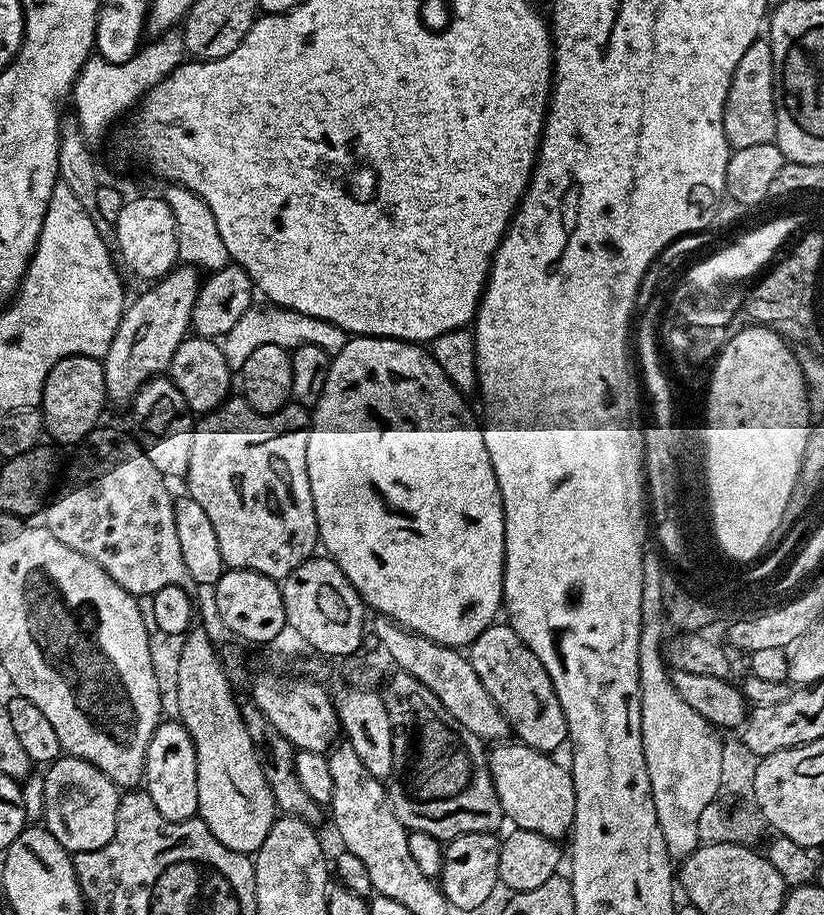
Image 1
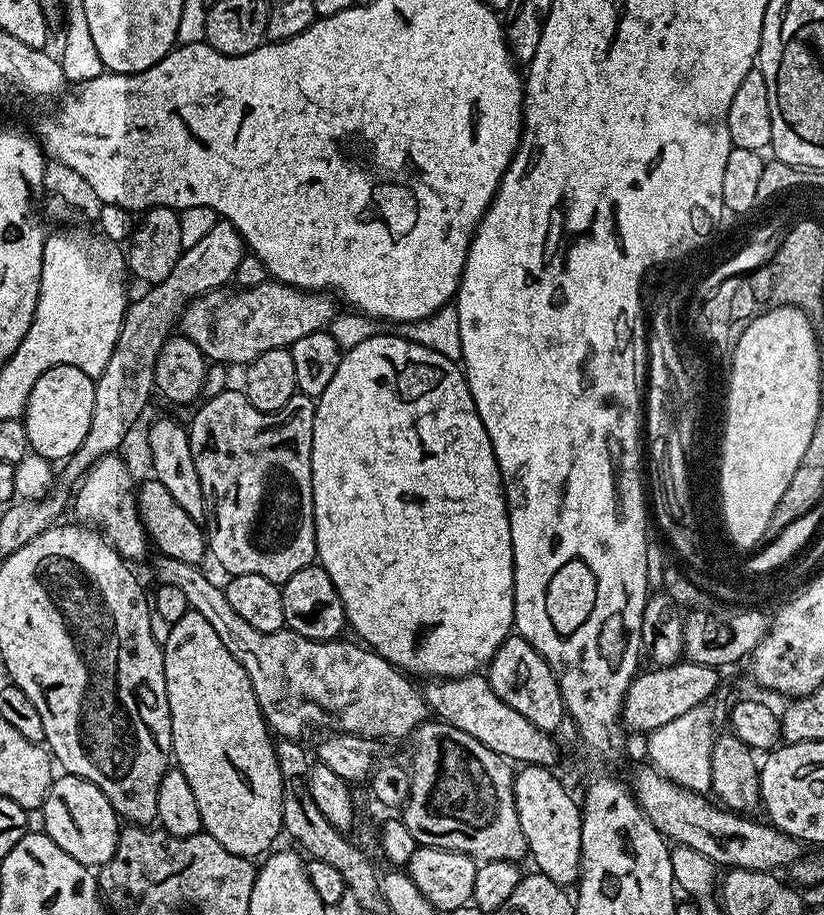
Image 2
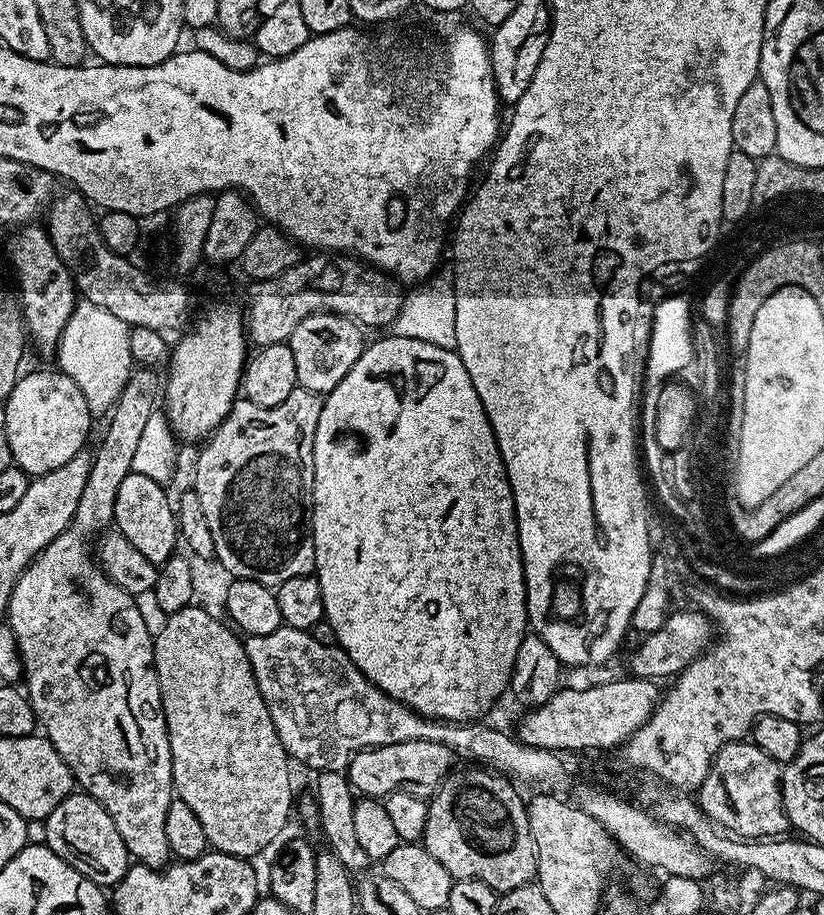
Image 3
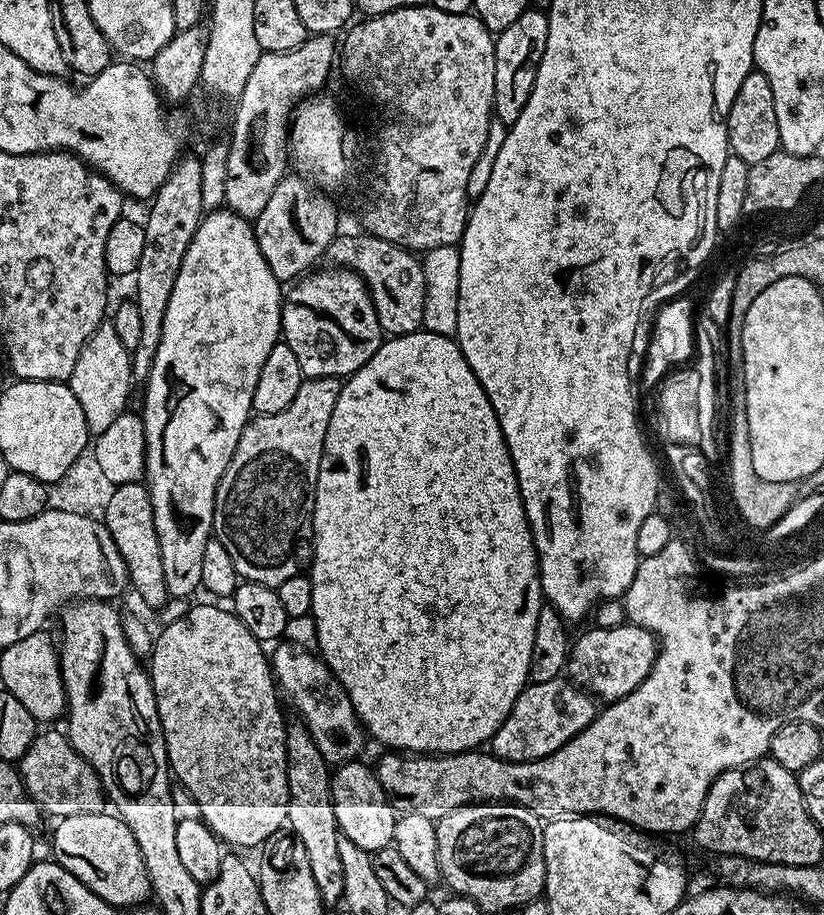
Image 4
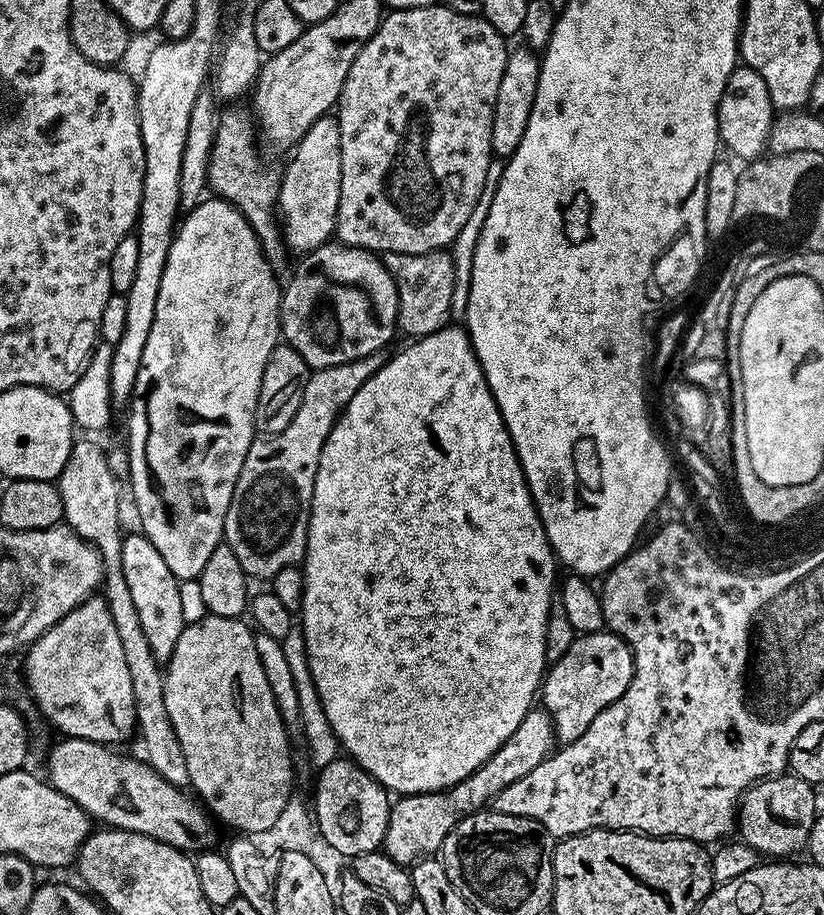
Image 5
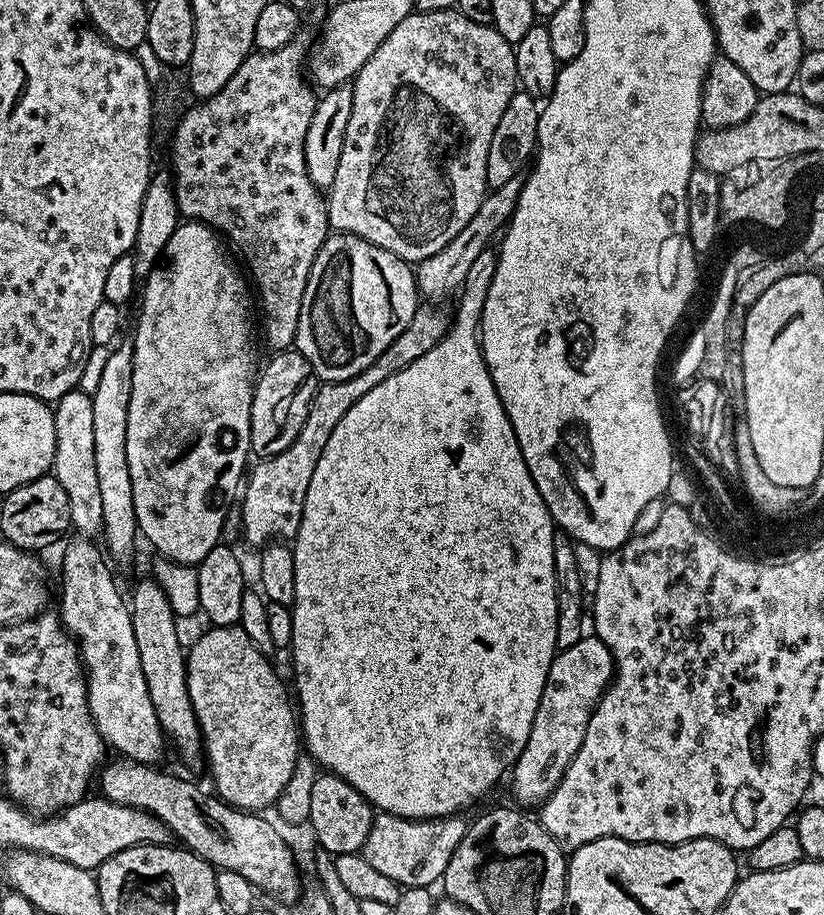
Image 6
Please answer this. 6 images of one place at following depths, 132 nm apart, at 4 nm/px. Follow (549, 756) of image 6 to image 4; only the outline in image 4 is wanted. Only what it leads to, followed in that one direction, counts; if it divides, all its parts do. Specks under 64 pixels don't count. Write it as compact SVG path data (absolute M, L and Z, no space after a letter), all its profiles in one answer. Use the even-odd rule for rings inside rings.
M631 622L614 626L613 629L602 629L597 626L590 628L589 632L582 633L577 640L575 637L571 645L567 675L571 683L601 701L621 700L644 681L646 674L650 674L658 651L656 635Z

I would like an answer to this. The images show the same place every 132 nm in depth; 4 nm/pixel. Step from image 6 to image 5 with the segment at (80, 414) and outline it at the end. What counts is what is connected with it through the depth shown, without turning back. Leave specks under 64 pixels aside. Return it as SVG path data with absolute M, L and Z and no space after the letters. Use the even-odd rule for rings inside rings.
M80 438L73 443L70 458L66 458L66 466L60 471L58 487L64 511L63 523L73 528L87 544L92 544L100 551L104 563L104 582L102 596L110 608L110 614L122 642L124 655L129 667L132 689L134 691L135 714L139 737L144 744L145 761L164 781L176 788L190 786L189 770L186 767L186 756L179 745L174 726L166 709L163 669L160 662L150 651L150 644L143 633L142 622L139 621L138 610L131 600L126 576L122 572L122 542L125 533L120 532L120 486L121 481L111 473L107 465L108 453L95 444L95 439Z

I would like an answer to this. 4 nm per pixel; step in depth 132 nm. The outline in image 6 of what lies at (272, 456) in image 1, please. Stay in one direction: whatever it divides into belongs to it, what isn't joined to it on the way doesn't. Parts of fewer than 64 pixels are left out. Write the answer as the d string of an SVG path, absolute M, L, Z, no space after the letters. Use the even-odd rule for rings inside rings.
M440 306L417 307L414 318L400 337L362 374L354 374L354 378L324 382L317 387L310 410L306 414L306 422L302 422L302 430L298 430L298 438L282 450L282 454L265 456L251 465L242 488L240 504L240 524L244 527L244 536L255 546L263 546L273 542L288 542L293 539L302 522L302 510L306 502L306 490L310 490L310 478L314 478L314 466L318 466L318 458L322 458L322 450L326 450L326 442L330 434L334 434L334 426L342 422L342 414L362 398L362 394L370 394L378 382L386 382L390 374L398 374L414 358L422 358L430 346L438 346L438 342L450 327L449 313L444 313Z

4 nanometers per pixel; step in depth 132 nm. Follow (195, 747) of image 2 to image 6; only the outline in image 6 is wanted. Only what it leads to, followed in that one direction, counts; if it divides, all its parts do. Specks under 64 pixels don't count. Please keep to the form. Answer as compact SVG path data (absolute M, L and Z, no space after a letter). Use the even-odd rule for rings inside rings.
M232 624L232 625L226 625L224 627L209 627L209 632L204 632L201 634L200 637L197 638L196 641L193 642L192 648L191 644L190 647L187 649L186 652L186 663L188 666L188 693L190 694L190 702L194 706L194 714L198 718L198 726L200 727L200 739L202 741L202 752L203 755L206 757L206 764L208 760L208 772L210 775L212 775L212 784L214 787L215 795L219 796L221 800L224 801L226 804L232 805L233 808L243 808L246 812L255 812L259 813L261 810L260 808L268 808L271 809L273 805L275 805L276 800L279 798L279 795L282 794L282 790L286 789L286 782L290 781L290 776L292 775L294 771L295 766L295 760L301 756L302 753L302 733L298 727L298 716L297 713L294 711L294 704L293 701L290 699L290 692L288 689L288 692L286 689L284 689L284 684L282 681L280 681L281 673L277 671L276 668L273 667L273 661L269 659L269 657L263 656L261 652L258 650L258 646L254 646L254 642L250 642L250 637L246 635L246 630L242 630L239 626Z

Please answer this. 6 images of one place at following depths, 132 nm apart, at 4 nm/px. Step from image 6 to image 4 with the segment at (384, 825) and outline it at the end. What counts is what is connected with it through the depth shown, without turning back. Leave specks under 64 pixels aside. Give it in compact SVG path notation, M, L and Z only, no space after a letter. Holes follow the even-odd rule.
M567 679L529 683L518 694L510 714L502 722L500 729L492 735L490 751L499 760L510 762L529 764L531 760L546 758L562 746L566 746L570 738L586 730L597 711L597 701L583 688Z

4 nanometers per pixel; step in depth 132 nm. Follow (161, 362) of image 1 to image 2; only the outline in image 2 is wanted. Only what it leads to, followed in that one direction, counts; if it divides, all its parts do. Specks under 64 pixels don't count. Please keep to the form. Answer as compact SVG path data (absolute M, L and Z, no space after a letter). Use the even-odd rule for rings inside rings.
M217 219L215 226L198 243L183 249L173 270L164 281L151 285L147 290L144 290L148 292L142 293L136 301L133 299L127 305L122 330L118 334L118 342L114 346L114 354L110 354L110 362L106 362L106 370L102 370L102 374L95 377L94 414L90 414L90 430L86 434L82 446L78 446L76 453L69 456L63 465L66 479L73 480L73 482L79 481L96 460L117 451L116 447L127 438L128 431L139 422L140 415L143 414L144 407L148 404L148 399L154 396L154 362L158 358L160 347L168 341L169 336L173 335L180 313L192 301L192 297L231 285L238 270L238 262L242 262L245 255L246 245L243 238L240 237L239 230L228 220Z

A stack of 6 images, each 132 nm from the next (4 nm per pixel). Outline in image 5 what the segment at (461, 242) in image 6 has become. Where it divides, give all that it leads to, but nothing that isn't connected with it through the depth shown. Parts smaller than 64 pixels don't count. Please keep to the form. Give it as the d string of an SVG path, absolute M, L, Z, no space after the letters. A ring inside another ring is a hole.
M448 250L423 252L422 254L402 254L386 252L382 256L384 265L394 280L398 296L396 327L408 338L429 336L442 330L453 319L452 298L454 296L454 262Z

